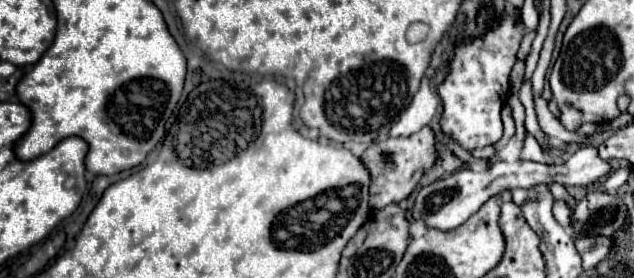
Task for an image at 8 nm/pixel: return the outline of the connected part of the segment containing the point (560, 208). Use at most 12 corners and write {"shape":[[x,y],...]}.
{"shape":[[555,202],[555,220],[569,230],[571,212],[565,202]]}

